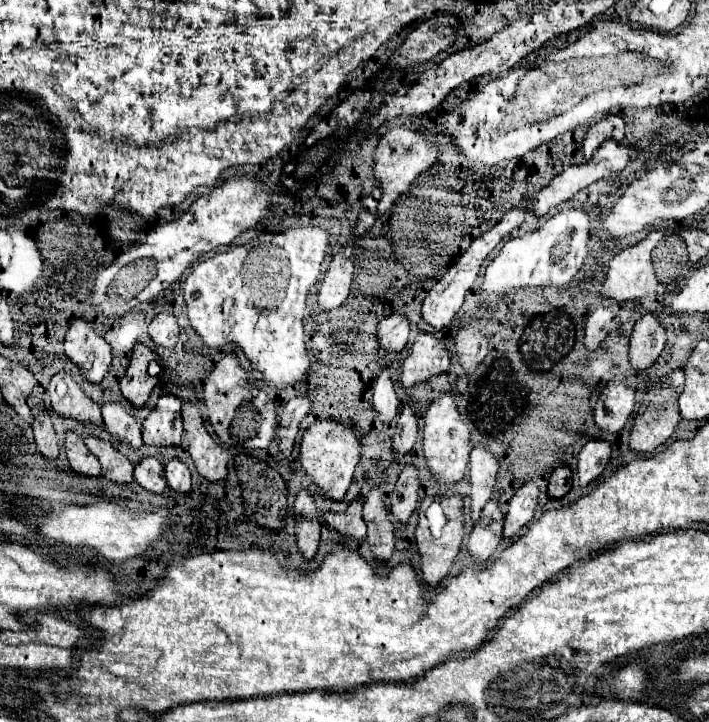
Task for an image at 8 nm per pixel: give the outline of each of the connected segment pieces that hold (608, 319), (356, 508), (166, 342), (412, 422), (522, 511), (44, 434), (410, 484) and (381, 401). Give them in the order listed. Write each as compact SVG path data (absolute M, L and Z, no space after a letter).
M600 307L586 317L586 321L584 321L584 345L588 351L598 349L598 345L608 335L608 325L612 323L614 317L616 317L616 313L612 307Z
M354 501L346 507L344 513L326 513L322 521L328 529L336 531L342 537L352 537L356 541L366 539L366 523L362 519L362 503Z
M170 313L156 315L154 321L148 325L148 335L158 347L174 347L180 335L176 317Z
M406 405L404 411L398 415L396 421L396 433L392 439L392 451L402 457L408 455L416 443L416 435L418 435L418 417L414 413L412 405Z
M524 483L514 497L510 499L506 517L504 517L504 539L512 539L526 523L530 523L530 519L534 517L538 505L538 487L536 483Z
M42 409L38 413L38 417L32 423L32 429L34 429L34 437L36 437L36 445L38 445L40 453L44 457L56 459L60 453L60 447L58 447L58 439L56 439L52 421L50 421L50 413L46 409Z
M406 465L390 495L390 511L402 525L408 523L408 517L418 505L418 491L420 491L418 473L420 471L414 465Z
M382 369L374 383L374 397L372 397L372 411L376 419L388 423L398 415L398 397L394 385L390 381L388 369Z

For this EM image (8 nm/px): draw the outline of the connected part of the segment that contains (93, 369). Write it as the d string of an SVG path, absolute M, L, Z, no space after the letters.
M74 319L64 337L64 355L80 367L90 383L102 383L110 369L110 345L94 333L92 323Z

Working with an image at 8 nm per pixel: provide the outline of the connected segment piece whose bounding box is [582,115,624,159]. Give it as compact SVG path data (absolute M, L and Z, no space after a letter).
M618 115L604 117L602 121L594 123L594 125L588 129L588 133L586 133L586 137L584 137L584 145L582 145L584 157L590 159L592 153L594 153L604 141L608 141L608 139L618 141L618 143L624 139L624 121L622 121L622 117L618 117Z

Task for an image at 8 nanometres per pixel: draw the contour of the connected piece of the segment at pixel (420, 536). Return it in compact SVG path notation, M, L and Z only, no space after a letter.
M442 497L440 499L440 505L448 517L448 523L444 527L444 533L440 539L434 539L428 531L428 525L426 525L426 519L424 519L424 511L428 509L428 505L432 503L432 499L424 499L422 501L422 513L420 513L420 521L418 521L418 529L416 529L416 547L418 547L418 553L420 553L420 571L422 571L422 577L424 577L424 583L430 585L430 587L438 587L440 581L448 575L450 571L450 565L454 563L456 555L458 555L458 547L460 547L460 541L464 537L464 511L462 511L462 499L460 497Z

